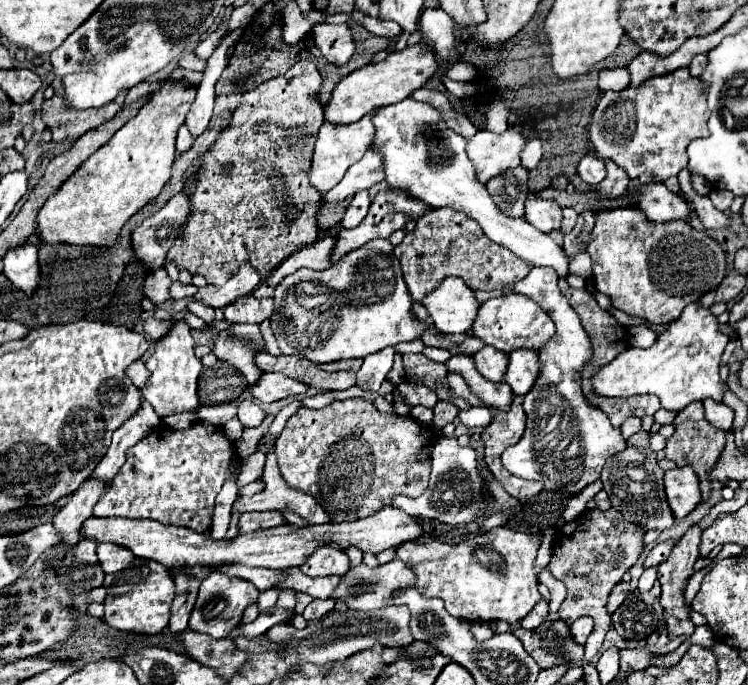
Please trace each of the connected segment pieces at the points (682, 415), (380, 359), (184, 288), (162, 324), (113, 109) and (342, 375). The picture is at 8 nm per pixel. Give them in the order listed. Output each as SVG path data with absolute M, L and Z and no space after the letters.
M693 401L689 403L685 409L681 409L673 421L675 433L667 439L665 445L665 457L675 461L677 465L691 465L701 481L701 501L707 501L711 495L711 481L709 481L709 469L713 469L713 465L717 463L717 455L721 455L723 447L725 447L725 437L727 433L709 425L709 421L705 421L705 409L701 401Z
M385 347L365 357L361 369L357 371L357 387L367 391L377 391L379 385L385 381L389 369L393 367L393 355L395 355L395 349Z
M173 281L169 293L171 293L171 299L183 299L183 297L195 295L195 293L197 293L197 287L193 287L193 285L183 285L183 283Z
M155 317L145 319L145 325L143 325L145 333L147 333L153 341L157 341L159 337L163 337L169 327L171 327L171 321L161 321L161 319L155 319Z
M59 79L53 81L53 89L55 89L55 95L51 99L43 101L41 117L43 117L43 123L47 125L47 129L51 129L55 143L63 143L67 139L77 139L83 133L87 133L89 129L95 129L97 125L113 119L125 99L125 93L123 93L123 97L117 97L117 101L111 101L109 105L105 105L101 109L71 111L65 103L63 87L61 87Z
M259 353L255 357L255 363L261 371L279 371L291 379L303 381L315 389L321 391L343 391L355 385L355 373L351 371L337 371L337 373L327 373L319 369L319 365L311 363L305 357L297 355L281 355L273 357L269 353Z

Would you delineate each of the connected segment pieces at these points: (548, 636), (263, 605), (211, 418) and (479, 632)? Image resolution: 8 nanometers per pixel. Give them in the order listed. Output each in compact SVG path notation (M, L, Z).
M561 619L543 621L537 629L517 629L515 637L523 643L527 653L537 661L541 669L563 665L565 661L581 665L583 645L573 641L569 625Z
M269 589L265 593L259 593L259 599L257 599L259 611L267 611L269 607L273 607L275 601L277 601L277 595L279 595L279 591L273 591L273 589Z
M225 403L225 405L199 405L195 411L197 421L209 423L209 425L223 425L227 419L235 417L235 405Z
M481 621L471 623L471 631L477 637L477 641L485 641L485 639L489 639L493 635L493 631L487 627L487 623L481 623Z

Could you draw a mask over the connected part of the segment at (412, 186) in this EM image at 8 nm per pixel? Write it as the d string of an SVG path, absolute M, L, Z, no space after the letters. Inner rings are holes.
M413 99L399 101L395 105L379 107L373 115L375 137L369 149L377 151L385 165L385 181L393 191L405 191L409 197L431 205L431 209L453 209L461 211L467 217L473 217L485 235L513 251L517 257L531 265L549 265L557 271L559 277L567 277L569 273L569 259L561 245L557 245L549 235L537 231L525 217L509 217L497 209L493 197L481 181L477 181L473 163L465 153L467 141L451 131L443 121L441 113L433 109L429 103L419 103ZM437 139L439 143L445 141L445 153L441 155L441 165L431 161L427 151L429 143Z

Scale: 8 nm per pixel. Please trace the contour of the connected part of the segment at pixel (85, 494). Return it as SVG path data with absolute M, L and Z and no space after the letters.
M87 477L73 495L69 495L69 503L55 515L53 525L61 531L63 543L75 547L79 541L79 527L83 521L93 515L93 505L105 491L105 483L97 481L95 477Z

